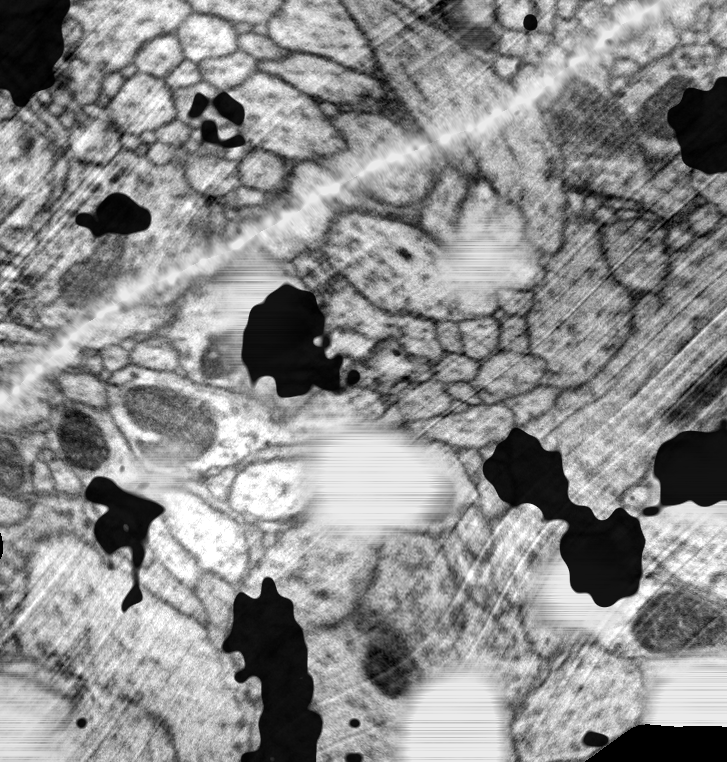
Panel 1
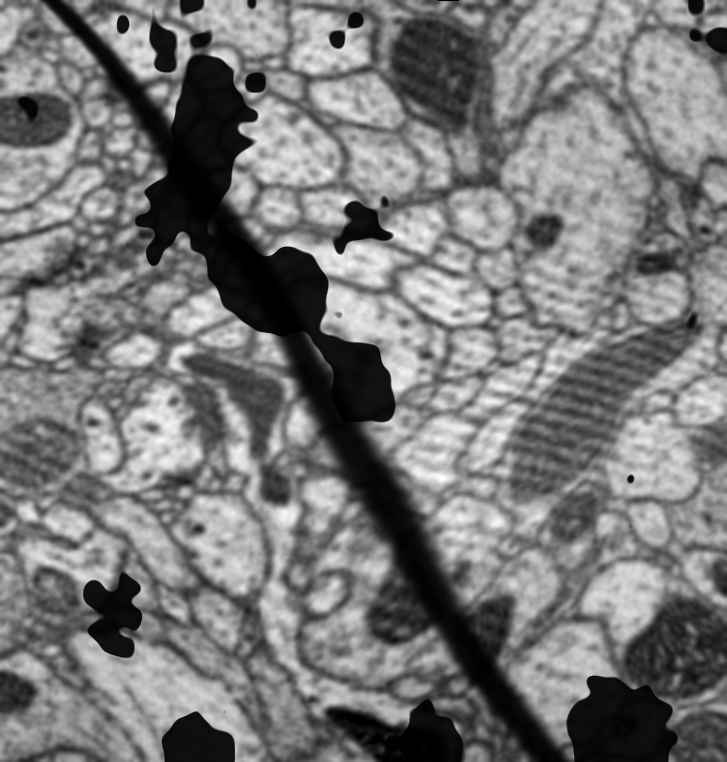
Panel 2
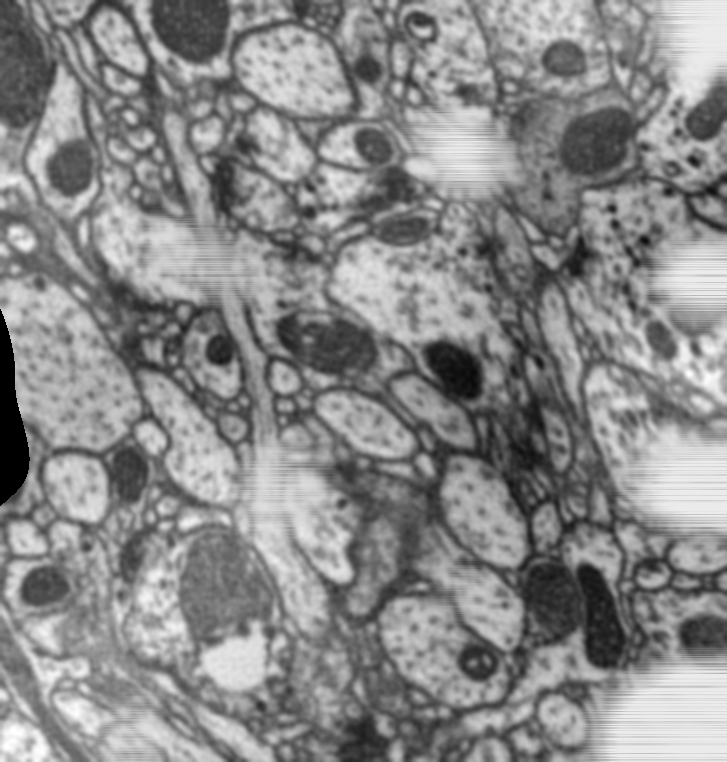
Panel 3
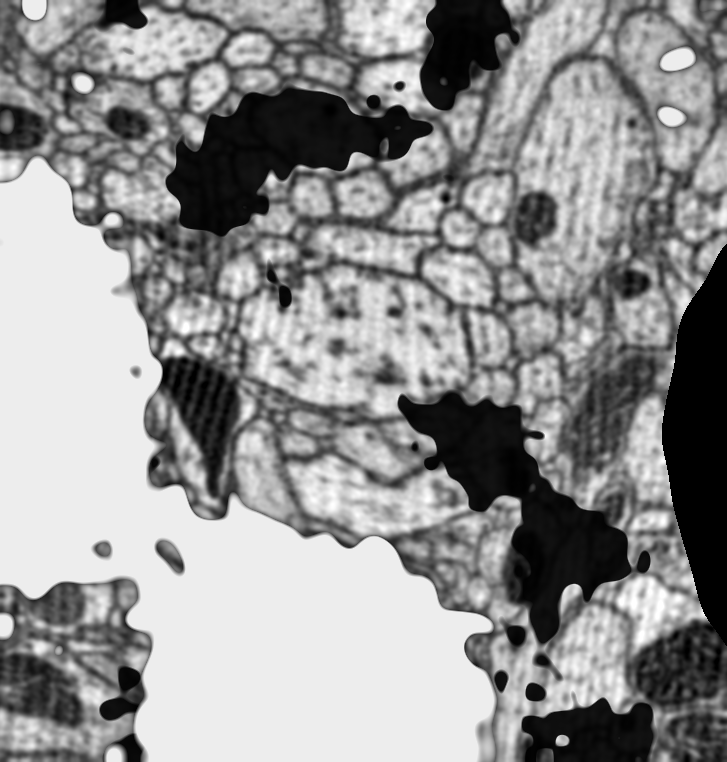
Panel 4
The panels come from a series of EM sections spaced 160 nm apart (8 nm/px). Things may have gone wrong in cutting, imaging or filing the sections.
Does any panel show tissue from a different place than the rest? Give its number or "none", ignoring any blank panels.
3

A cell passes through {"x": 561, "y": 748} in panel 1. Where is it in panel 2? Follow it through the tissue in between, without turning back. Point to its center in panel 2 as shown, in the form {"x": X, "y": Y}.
{"x": 559, "y": 693}

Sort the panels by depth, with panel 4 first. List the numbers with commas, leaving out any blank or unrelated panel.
4, 2, 1

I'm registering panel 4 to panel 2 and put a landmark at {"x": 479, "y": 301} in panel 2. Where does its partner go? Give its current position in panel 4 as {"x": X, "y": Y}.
{"x": 475, "y": 285}

